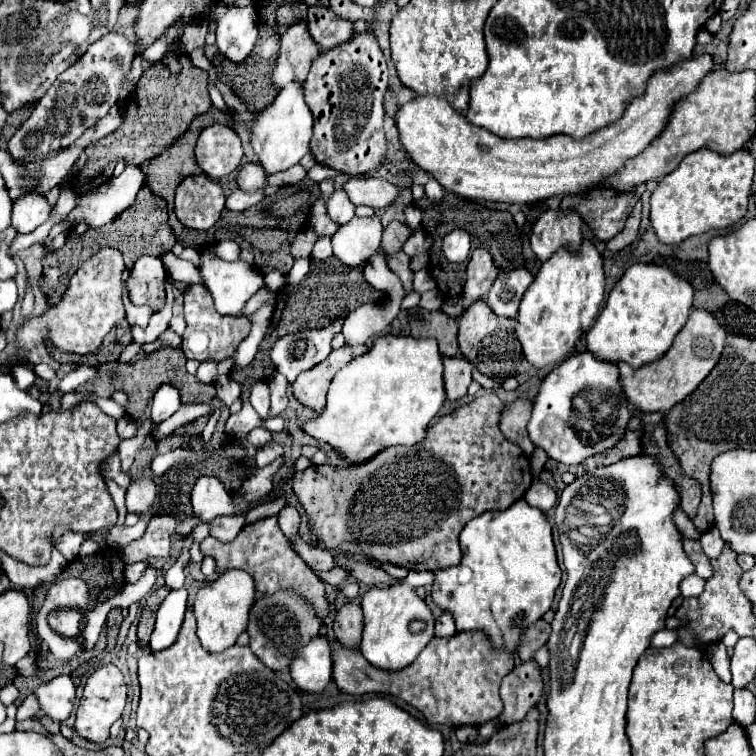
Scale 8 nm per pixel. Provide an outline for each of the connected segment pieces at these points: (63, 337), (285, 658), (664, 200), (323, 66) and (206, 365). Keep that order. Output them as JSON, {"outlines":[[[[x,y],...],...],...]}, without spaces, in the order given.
{"outlines":[[[[107,247],[101,249],[97,255],[87,259],[71,277],[67,291],[63,293],[57,305],[49,305],[39,317],[25,319],[17,333],[17,349],[19,351],[33,351],[39,345],[47,345],[47,341],[61,351],[69,353],[93,353],[103,337],[121,321],[127,319],[125,303],[123,303],[123,281],[121,273],[125,269],[123,257],[119,251]]],[[[279,591],[275,595],[259,595],[249,613],[247,633],[251,637],[253,653],[263,665],[273,671],[289,671],[291,659],[301,647],[311,643],[321,631],[321,621],[315,617],[313,607],[307,605],[295,591]]],[[[699,149],[679,163],[675,171],[665,175],[651,195],[651,225],[661,243],[677,245],[691,235],[709,229],[725,229],[737,223],[751,195],[755,159],[747,149],[731,155],[719,155],[711,149]]],[[[357,21],[351,39],[323,51],[311,65],[305,79],[307,103],[315,117],[311,153],[321,165],[347,175],[373,171],[385,155],[383,97],[389,89],[389,71],[375,33]]],[[[203,361],[197,369],[197,379],[203,383],[213,383],[215,381],[215,361]]]]}

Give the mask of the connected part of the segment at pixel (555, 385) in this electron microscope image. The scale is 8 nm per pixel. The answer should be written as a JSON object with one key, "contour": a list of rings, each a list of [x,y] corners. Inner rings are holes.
{"contour":[[[583,351],[563,359],[563,363],[543,379],[527,429],[533,445],[541,447],[547,457],[573,465],[613,447],[623,437],[631,411],[633,407],[625,401],[619,385],[617,365],[597,359],[591,351]],[[611,397],[615,397],[617,403],[611,405]]]}

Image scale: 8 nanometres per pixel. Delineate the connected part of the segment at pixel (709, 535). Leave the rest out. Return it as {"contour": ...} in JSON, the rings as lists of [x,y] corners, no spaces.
{"contour":[[[715,527],[711,531],[707,531],[707,533],[703,533],[699,541],[701,541],[701,547],[703,547],[703,551],[705,551],[705,555],[709,559],[719,557],[721,555],[721,549],[725,545],[725,541],[721,539],[721,535],[719,535],[719,531]]]}

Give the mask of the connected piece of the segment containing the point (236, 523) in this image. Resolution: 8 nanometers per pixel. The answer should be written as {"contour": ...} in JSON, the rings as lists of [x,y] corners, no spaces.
{"contour":[[[245,511],[243,515],[241,515],[241,513],[239,513],[239,515],[233,515],[233,517],[221,515],[221,517],[211,519],[211,521],[209,521],[209,525],[211,525],[209,535],[215,537],[215,539],[219,539],[219,541],[235,539],[235,535],[241,531],[241,527],[243,527],[245,521],[247,521],[247,513],[249,513],[249,511]]]}

